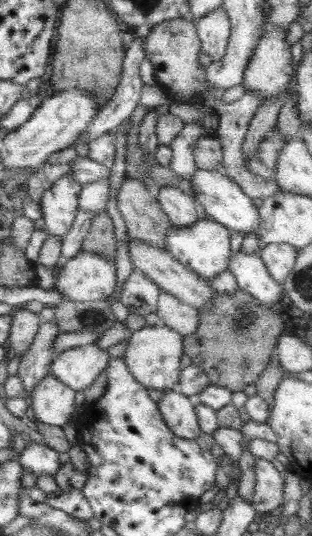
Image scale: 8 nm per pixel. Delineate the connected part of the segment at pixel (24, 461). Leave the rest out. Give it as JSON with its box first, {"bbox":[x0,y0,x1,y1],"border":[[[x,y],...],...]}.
{"bbox":[18,441,62,477],"border":[[[29,441],[21,450],[18,462],[25,471],[30,470],[38,477],[42,477],[42,475],[53,477],[59,469],[62,469],[58,451],[48,445],[38,445],[38,443]]]}

